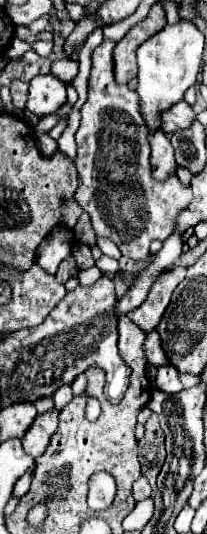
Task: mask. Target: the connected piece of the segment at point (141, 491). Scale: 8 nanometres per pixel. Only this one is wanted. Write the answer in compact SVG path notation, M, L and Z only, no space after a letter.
M141 476L141 478L137 478L135 482L133 482L133 498L135 500L145 500L145 498L149 498L151 496L151 486L149 486L149 482Z

